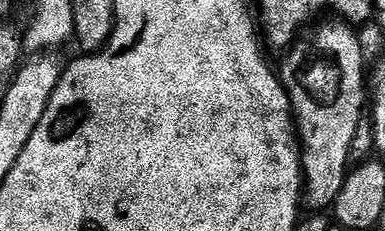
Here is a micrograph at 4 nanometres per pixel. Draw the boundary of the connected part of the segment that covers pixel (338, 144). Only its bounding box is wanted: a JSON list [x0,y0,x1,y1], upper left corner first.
[278,19,366,211]

